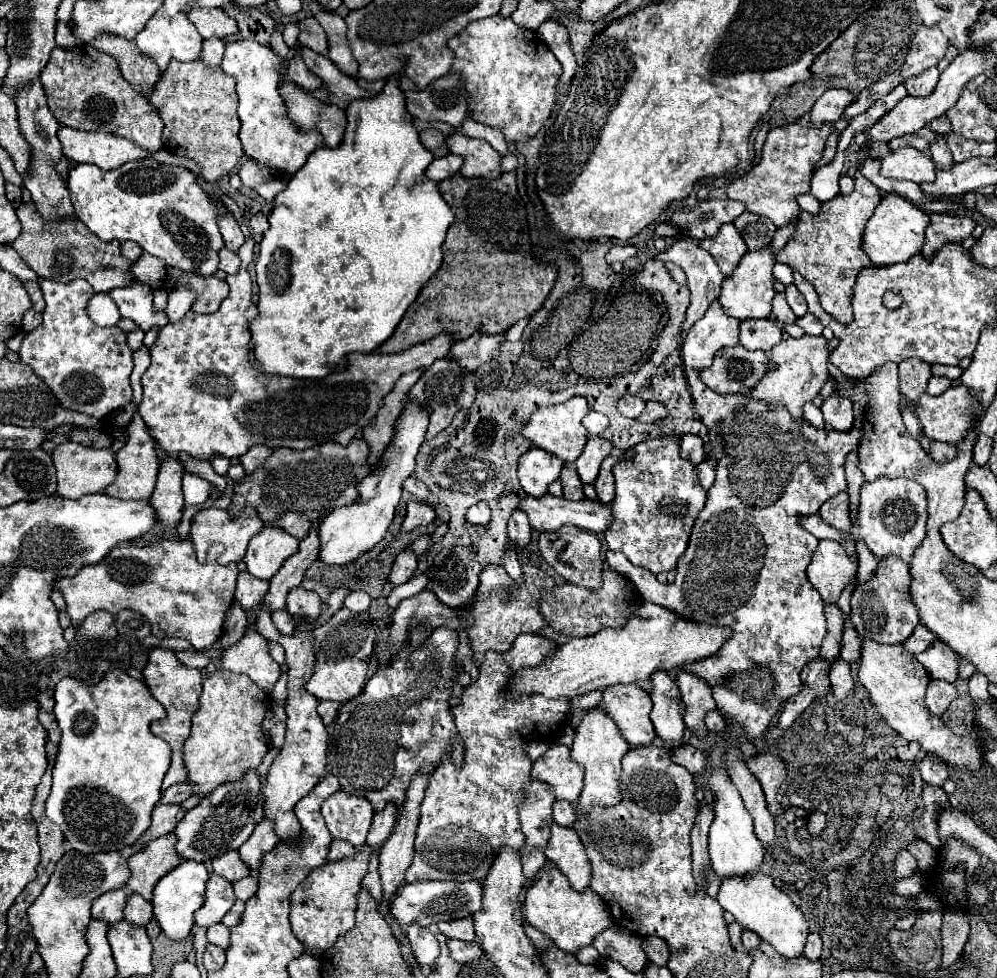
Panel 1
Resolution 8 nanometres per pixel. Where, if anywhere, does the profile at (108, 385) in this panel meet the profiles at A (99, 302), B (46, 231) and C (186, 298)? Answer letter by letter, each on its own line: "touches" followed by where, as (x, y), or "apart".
A: touches (91, 320)
B: touches (69, 282)
C: apart

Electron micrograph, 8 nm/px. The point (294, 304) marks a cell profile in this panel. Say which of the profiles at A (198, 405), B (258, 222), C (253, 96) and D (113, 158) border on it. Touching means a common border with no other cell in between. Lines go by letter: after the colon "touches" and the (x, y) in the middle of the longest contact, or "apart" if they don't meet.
A: touches (294, 376)
B: touches (268, 222)
C: touches (306, 160)
D: apart

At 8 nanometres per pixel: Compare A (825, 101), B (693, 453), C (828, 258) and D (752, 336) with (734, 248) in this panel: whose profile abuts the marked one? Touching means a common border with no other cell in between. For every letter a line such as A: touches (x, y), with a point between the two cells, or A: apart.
A: apart
B: apart
C: apart
D: apart

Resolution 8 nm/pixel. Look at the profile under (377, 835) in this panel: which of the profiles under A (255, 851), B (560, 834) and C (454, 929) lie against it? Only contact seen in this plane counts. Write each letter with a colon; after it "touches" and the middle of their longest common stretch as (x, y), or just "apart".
A: apart
B: apart
C: apart

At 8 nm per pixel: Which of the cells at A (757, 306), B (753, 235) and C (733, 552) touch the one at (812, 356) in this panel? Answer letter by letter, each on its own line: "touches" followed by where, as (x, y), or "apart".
A: apart
B: apart
C: touches (774, 405)

